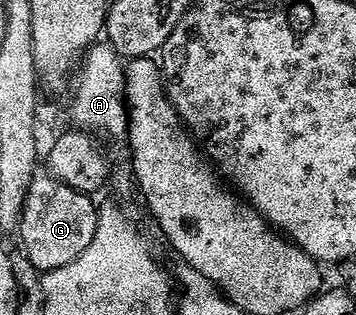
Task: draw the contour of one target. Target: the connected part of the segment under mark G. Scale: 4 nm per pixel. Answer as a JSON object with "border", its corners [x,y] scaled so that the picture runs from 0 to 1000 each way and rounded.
{"border":[[[110,540],[93,556],[67,648],[67,686],[51,717],[70,775],[73,816],[107,867],[160,860],[205,835],[256,781],[275,733],[281,663],[253,619],[199,600],[166,578],[135,543]]]}

